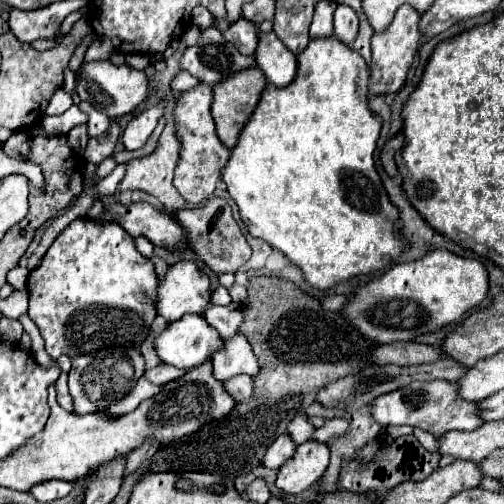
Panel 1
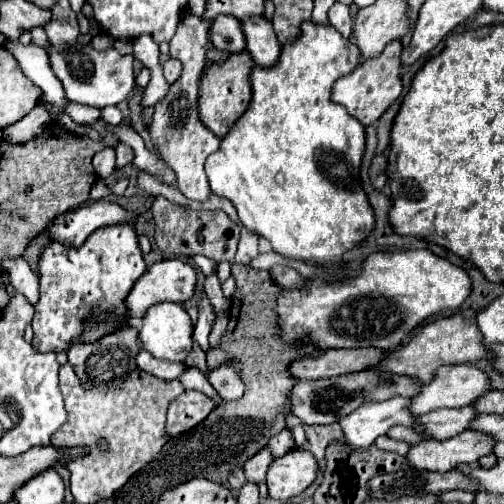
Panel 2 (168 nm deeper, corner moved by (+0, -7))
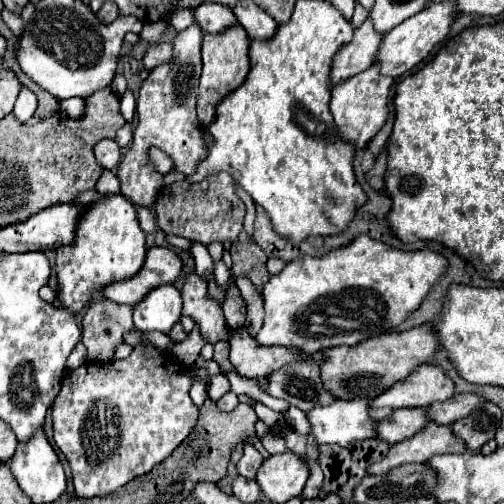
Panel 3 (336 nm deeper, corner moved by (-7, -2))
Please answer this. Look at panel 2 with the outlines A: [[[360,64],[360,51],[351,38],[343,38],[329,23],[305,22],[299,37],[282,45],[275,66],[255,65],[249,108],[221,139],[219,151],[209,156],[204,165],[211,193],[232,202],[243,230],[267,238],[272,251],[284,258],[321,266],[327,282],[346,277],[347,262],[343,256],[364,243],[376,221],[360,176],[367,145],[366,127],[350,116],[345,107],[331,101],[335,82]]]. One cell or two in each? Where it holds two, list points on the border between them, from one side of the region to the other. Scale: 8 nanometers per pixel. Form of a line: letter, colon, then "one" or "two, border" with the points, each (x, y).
A: one

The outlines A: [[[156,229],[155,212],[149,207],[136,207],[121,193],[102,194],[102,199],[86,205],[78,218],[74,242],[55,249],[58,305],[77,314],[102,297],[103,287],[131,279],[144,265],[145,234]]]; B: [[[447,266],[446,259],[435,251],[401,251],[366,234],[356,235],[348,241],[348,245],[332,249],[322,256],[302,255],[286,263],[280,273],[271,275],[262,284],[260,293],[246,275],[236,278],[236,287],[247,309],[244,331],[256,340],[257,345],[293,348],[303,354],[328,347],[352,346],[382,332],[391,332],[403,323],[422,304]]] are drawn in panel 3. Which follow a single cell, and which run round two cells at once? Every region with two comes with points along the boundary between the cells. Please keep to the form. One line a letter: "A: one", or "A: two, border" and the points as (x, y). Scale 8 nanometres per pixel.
A: two, border (136, 207), (138, 224), (145, 233)
B: two, border (260, 293), (264, 312), (263, 321), (253, 337)

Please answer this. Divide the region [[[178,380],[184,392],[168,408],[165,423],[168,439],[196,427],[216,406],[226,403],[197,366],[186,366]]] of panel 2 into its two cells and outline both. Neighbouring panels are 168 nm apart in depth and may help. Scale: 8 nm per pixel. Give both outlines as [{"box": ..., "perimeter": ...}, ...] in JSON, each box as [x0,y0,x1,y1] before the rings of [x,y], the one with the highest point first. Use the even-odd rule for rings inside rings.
[{"box":[178,366,226,406],"perimeter":[[[186,366],[181,375],[178,375],[178,380],[183,385],[184,390],[196,390],[196,392],[204,393],[204,396],[208,396],[216,403],[216,406],[221,406],[222,403],[226,403],[222,396],[218,395],[215,388],[211,386],[208,381],[208,376],[205,376],[203,372],[197,368],[197,366]]]},{"box":[165,390,216,439],"perimeter":[[[184,390],[168,408],[165,431],[168,439],[189,431],[205,420],[216,407],[216,403],[202,392]]]}]

